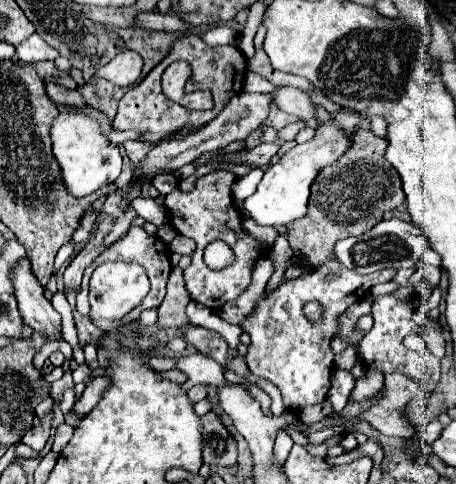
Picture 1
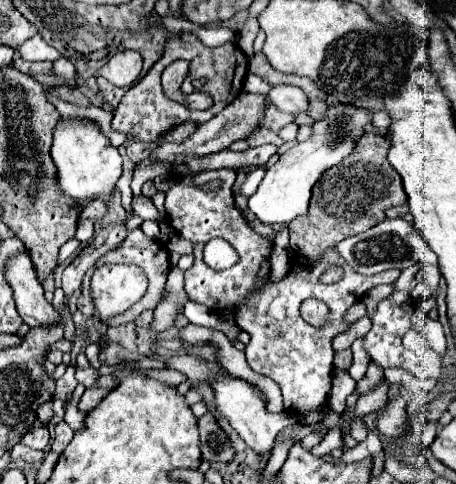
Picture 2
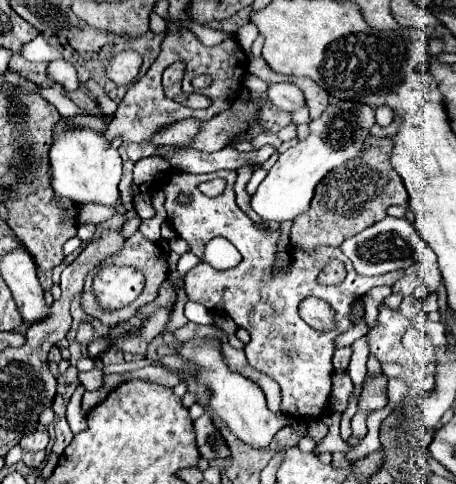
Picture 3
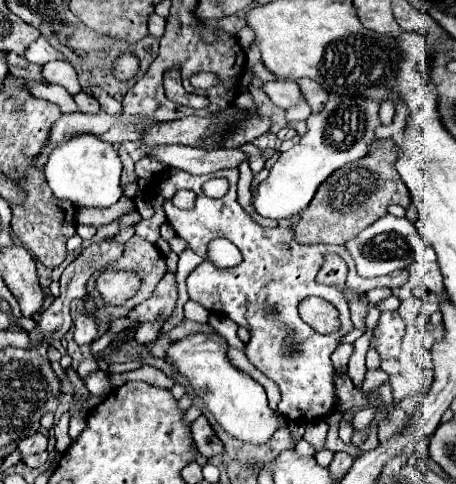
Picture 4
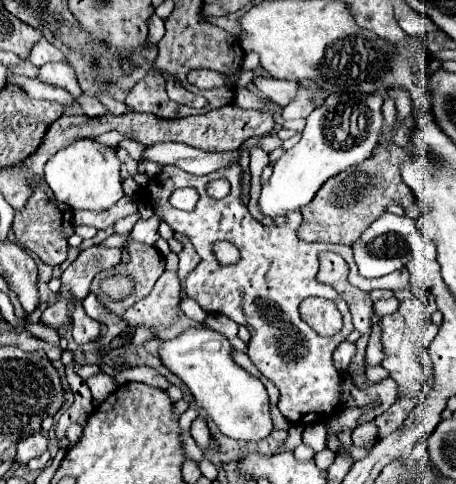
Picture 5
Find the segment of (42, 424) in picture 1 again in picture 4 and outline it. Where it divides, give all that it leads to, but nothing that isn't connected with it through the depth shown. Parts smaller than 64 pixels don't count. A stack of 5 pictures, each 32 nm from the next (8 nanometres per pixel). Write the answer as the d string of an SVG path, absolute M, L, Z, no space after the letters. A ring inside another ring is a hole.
M36 432L32 436L26 436L20 440L18 448L22 452L22 458L28 456L28 454L38 454L38 452L44 452L48 446L48 436L44 432Z

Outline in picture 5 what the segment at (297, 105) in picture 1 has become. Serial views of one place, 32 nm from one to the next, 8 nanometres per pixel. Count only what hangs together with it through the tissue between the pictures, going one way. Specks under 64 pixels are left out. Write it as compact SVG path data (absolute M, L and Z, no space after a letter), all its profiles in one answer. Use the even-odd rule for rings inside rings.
M254 78L254 86L264 92L274 104L278 106L288 106L296 98L298 82L288 82L288 80L276 80L276 78Z

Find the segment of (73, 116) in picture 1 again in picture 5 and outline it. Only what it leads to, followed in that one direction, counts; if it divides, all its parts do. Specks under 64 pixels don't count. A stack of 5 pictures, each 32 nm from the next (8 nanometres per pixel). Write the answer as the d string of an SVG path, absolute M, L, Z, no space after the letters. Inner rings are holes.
M80 138L60 148L46 162L44 180L52 188L56 200L66 202L74 210L108 210L124 196L120 182L120 160L116 156L116 150L92 138Z

